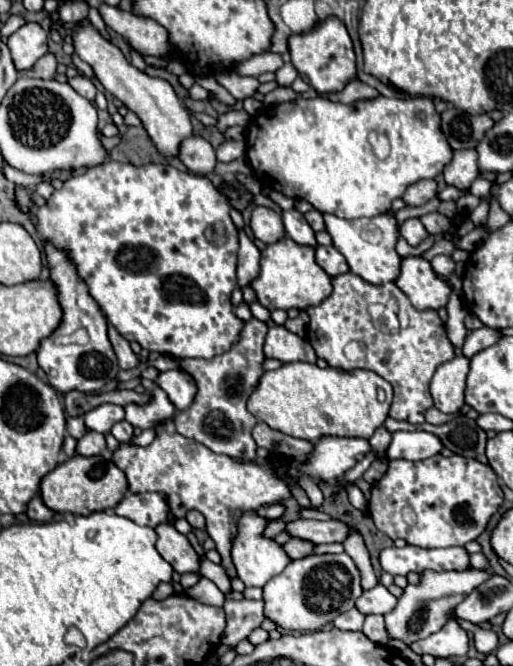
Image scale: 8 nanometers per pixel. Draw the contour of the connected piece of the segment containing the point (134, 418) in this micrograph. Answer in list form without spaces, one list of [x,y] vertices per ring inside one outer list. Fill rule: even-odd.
[[[155,388],[155,390],[151,390],[151,394],[153,394],[153,400],[145,406],[137,406],[137,404],[125,406],[125,420],[131,426],[145,430],[145,428],[155,428],[157,424],[163,424],[173,418],[175,408],[169,402],[165,390]]]

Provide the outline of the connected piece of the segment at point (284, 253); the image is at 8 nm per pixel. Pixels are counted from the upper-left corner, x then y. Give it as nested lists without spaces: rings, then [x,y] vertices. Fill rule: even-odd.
[[[289,236],[281,238],[275,244],[269,244],[261,252],[261,272],[259,278],[251,282],[251,288],[257,294],[257,300],[269,310],[305,310],[309,306],[321,304],[331,294],[331,278],[327,272],[315,262],[315,248],[297,246]]]

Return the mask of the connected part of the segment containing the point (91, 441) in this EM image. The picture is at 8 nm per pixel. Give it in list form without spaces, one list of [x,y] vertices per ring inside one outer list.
[[[85,432],[85,436],[77,442],[77,452],[81,456],[97,456],[107,450],[105,436],[99,432]]]

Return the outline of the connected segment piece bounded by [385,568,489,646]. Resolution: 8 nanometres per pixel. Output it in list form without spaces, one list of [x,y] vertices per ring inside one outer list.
[[[469,568],[465,572],[433,572],[427,570],[421,574],[421,584],[419,586],[407,586],[403,596],[399,598],[395,610],[391,610],[389,614],[385,614],[385,630],[389,634],[389,638],[401,640],[407,646],[427,638],[429,634],[441,630],[441,626],[445,622],[449,622],[449,614],[453,612],[453,608],[473,590],[477,588],[481,582],[485,582],[489,578],[489,572],[485,570],[475,570]]]

